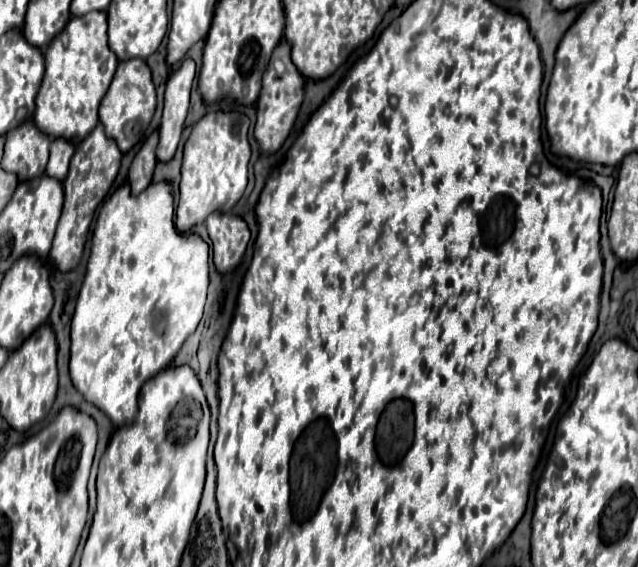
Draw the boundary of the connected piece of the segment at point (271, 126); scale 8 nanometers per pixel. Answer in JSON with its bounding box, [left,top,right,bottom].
[254,40,304,154]

